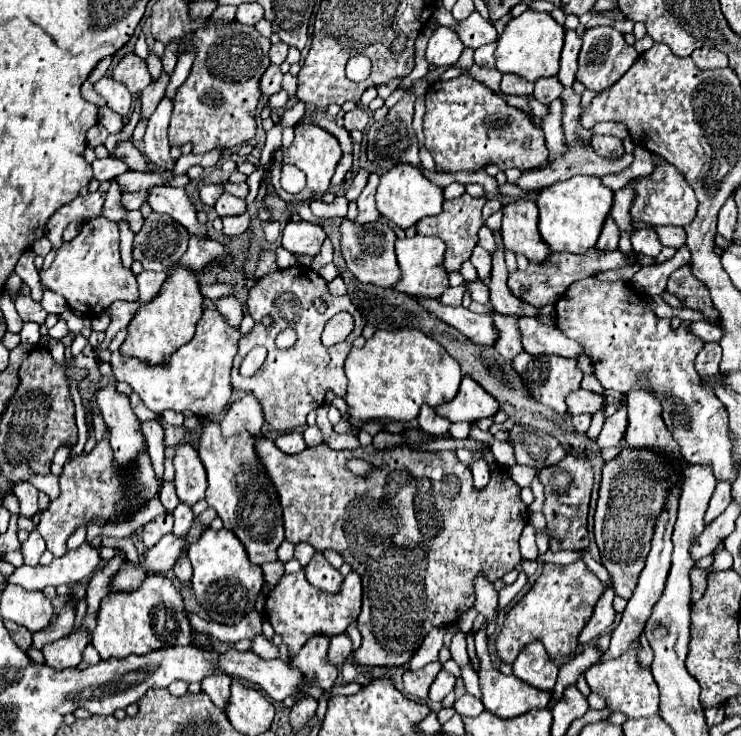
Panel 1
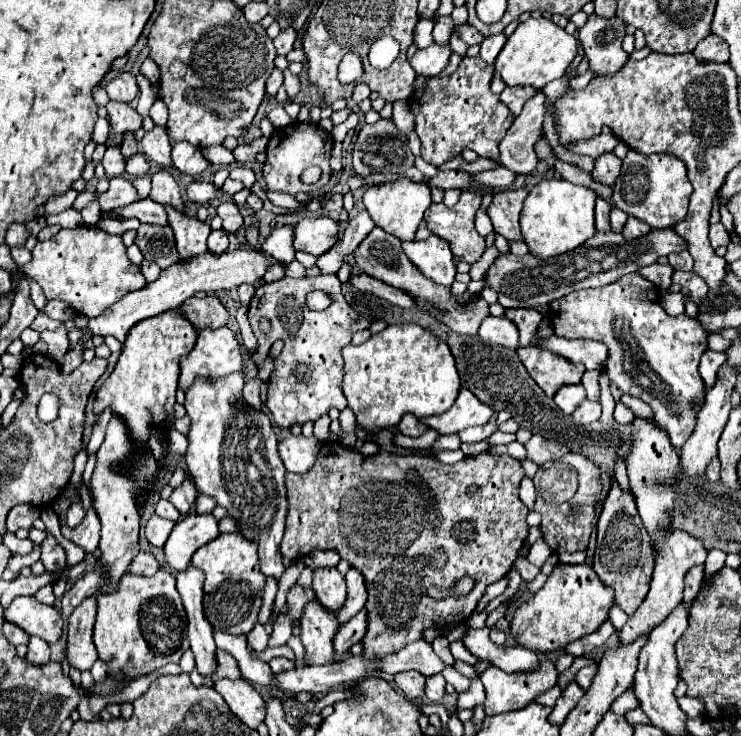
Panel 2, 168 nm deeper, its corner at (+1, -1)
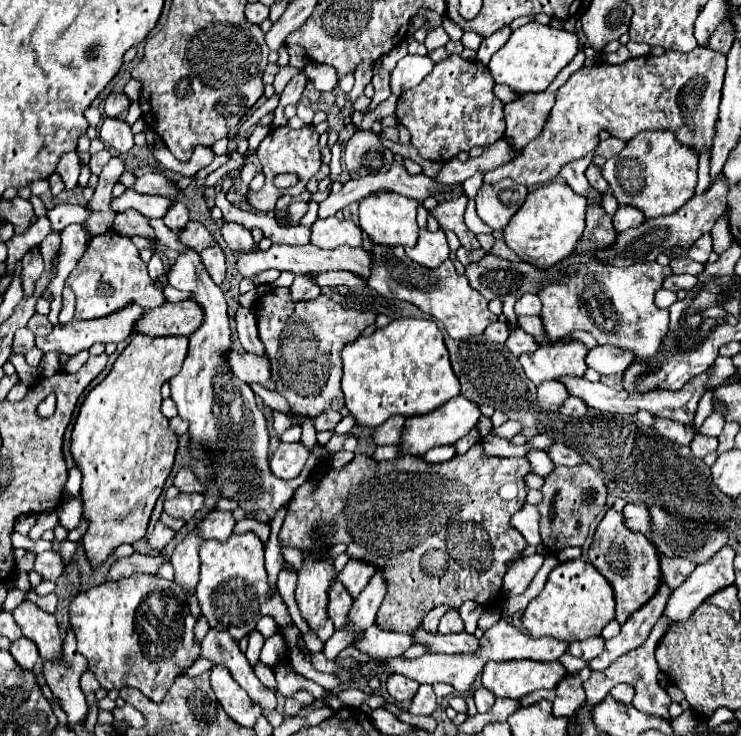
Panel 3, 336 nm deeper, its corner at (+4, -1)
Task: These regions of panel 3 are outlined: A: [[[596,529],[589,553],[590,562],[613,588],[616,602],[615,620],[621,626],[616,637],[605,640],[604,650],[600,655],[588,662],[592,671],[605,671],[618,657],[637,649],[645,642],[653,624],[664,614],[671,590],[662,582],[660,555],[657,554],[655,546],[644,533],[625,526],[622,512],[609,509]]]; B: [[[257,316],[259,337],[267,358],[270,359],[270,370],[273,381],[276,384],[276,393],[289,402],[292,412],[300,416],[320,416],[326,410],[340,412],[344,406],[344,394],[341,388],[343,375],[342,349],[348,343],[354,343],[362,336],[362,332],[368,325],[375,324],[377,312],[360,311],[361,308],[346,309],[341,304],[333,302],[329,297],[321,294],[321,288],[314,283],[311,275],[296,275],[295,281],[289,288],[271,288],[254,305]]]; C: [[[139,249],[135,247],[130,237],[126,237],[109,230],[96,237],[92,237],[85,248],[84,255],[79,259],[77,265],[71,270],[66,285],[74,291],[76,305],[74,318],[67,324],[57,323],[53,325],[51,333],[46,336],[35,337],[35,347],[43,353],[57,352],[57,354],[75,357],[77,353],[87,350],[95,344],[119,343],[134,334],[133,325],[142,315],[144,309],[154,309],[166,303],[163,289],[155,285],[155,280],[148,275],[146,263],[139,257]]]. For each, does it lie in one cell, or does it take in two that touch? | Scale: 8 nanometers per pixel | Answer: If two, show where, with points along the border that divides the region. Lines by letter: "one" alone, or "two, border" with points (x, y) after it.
A: two, border (662, 582), (654, 595), (635, 611), (622, 626)
B: two, border (289, 288), (289, 297), (292, 300), (308, 300), (320, 294)
C: two, border (144, 308), (131, 303), (126, 307), (96, 319), (73, 318)

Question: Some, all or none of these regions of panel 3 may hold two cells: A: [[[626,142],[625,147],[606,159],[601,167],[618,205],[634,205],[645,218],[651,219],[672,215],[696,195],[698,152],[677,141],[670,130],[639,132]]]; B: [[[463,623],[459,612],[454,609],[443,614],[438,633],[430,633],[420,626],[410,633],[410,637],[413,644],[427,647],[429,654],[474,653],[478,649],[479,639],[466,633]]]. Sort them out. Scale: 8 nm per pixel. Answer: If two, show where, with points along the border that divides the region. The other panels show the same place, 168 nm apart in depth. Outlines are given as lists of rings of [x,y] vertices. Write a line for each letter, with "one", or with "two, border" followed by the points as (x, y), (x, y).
A: one
B: two, border (463, 631), (446, 634), (438, 633)

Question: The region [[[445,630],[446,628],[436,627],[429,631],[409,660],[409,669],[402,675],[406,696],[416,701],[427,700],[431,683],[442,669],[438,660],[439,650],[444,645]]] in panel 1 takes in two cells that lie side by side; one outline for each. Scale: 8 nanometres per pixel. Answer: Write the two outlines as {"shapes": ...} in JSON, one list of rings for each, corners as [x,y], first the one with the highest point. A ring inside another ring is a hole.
{"shapes":[[[[433,628],[422,641],[417,652],[413,653],[411,660],[409,660],[410,670],[420,670],[429,663],[438,663],[439,650],[444,645],[446,628]]],[[[429,663],[420,670],[405,670],[402,675],[402,683],[406,696],[420,702],[427,700],[431,683],[441,669],[442,665],[440,663]]]]}

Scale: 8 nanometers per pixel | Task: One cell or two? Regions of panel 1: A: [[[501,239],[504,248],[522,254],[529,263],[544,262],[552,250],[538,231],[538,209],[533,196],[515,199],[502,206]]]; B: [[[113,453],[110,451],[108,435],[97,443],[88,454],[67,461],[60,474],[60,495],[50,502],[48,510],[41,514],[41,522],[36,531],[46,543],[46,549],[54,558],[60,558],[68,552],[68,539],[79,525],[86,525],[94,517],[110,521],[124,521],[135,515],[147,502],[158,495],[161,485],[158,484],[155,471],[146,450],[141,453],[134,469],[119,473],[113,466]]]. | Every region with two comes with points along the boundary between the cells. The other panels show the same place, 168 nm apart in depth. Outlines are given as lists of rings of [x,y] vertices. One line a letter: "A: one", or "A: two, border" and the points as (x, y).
A: one
B: one

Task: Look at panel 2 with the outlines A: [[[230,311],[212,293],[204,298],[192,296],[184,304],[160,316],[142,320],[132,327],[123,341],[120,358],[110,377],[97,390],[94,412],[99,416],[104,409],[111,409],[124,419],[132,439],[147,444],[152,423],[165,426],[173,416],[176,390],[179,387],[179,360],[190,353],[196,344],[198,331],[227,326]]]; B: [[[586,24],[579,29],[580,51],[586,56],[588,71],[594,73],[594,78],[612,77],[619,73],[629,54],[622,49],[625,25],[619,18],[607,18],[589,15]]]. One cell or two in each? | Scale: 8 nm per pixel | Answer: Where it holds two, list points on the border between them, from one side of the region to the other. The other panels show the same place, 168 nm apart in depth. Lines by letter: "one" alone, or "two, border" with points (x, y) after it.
A: two, border (179, 307), (180, 313), (197, 331)
B: one

